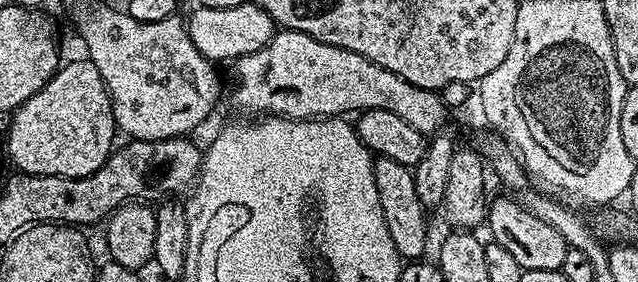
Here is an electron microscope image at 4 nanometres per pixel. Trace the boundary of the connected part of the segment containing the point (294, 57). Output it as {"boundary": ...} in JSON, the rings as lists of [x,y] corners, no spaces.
{"boundary":[[[279,30],[264,49],[248,53],[233,67],[234,103],[242,111],[251,111],[254,117],[320,119],[342,117],[347,114],[345,111],[388,109],[388,113],[396,113],[412,129],[429,137],[443,130],[445,123],[442,122],[448,115],[439,92],[420,89],[384,69],[373,58],[316,41],[308,33]]]}

